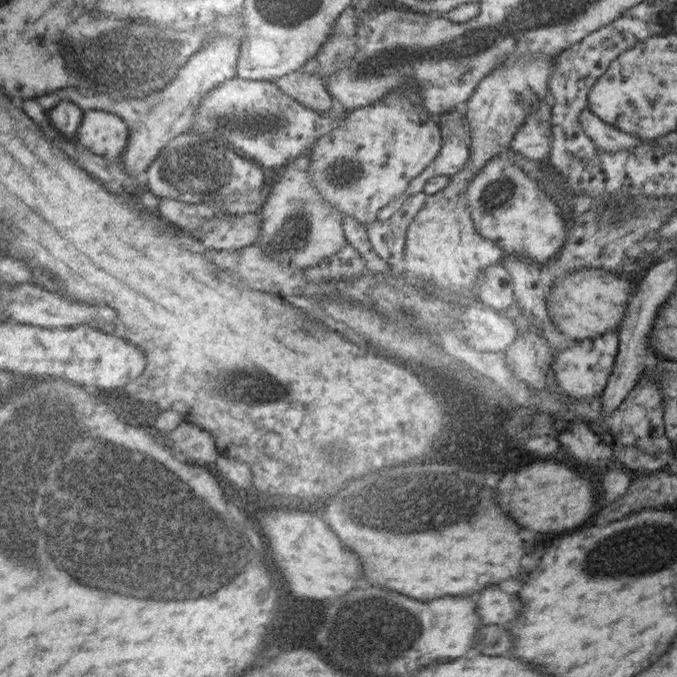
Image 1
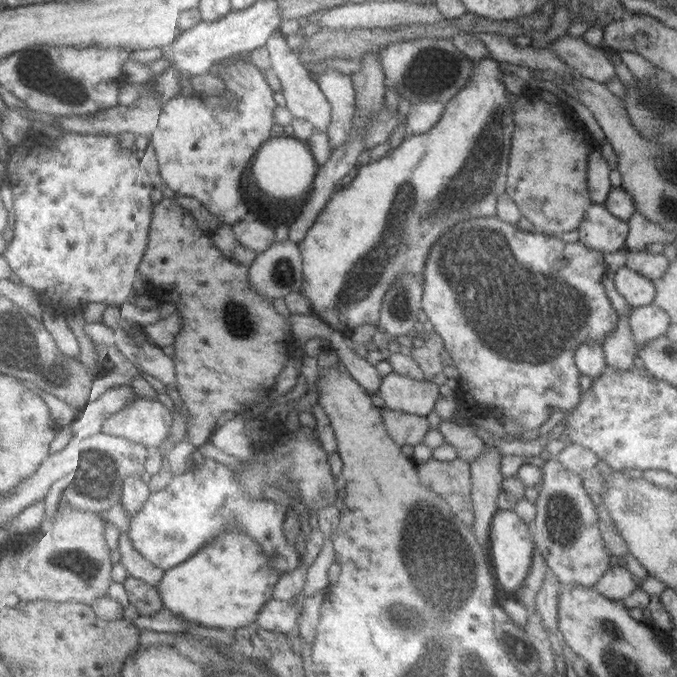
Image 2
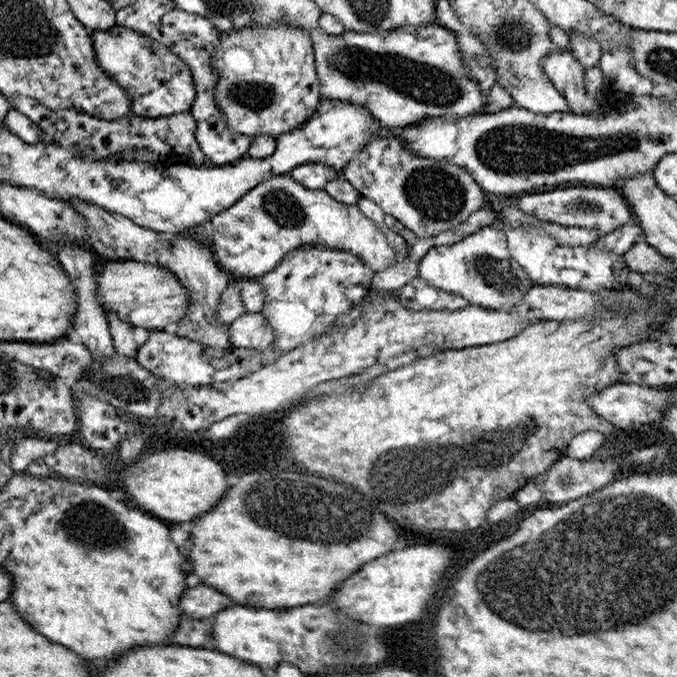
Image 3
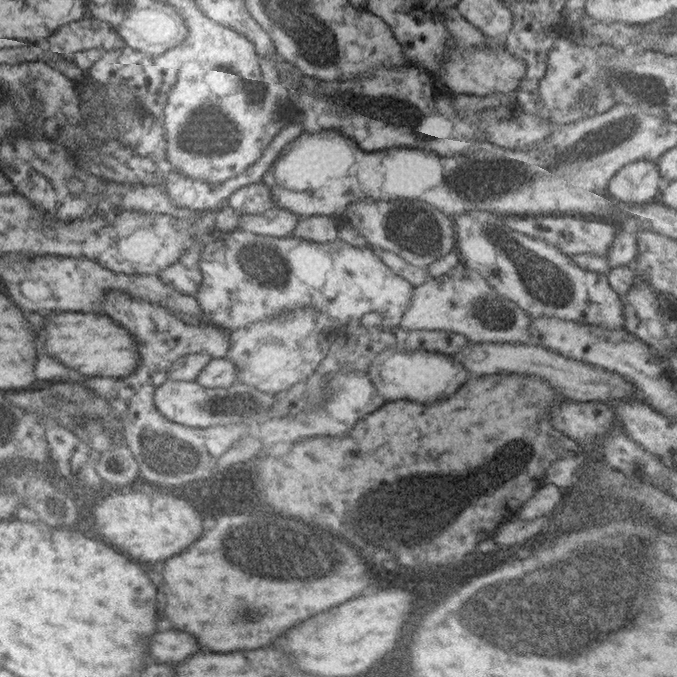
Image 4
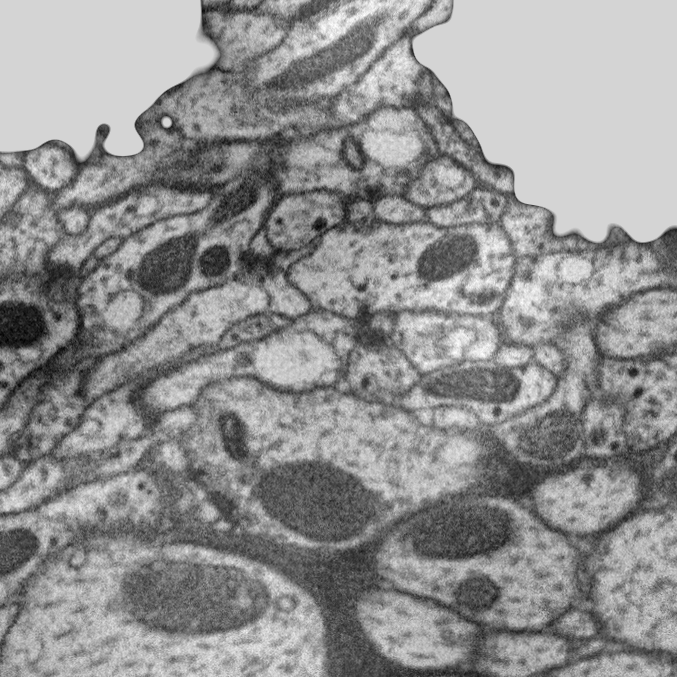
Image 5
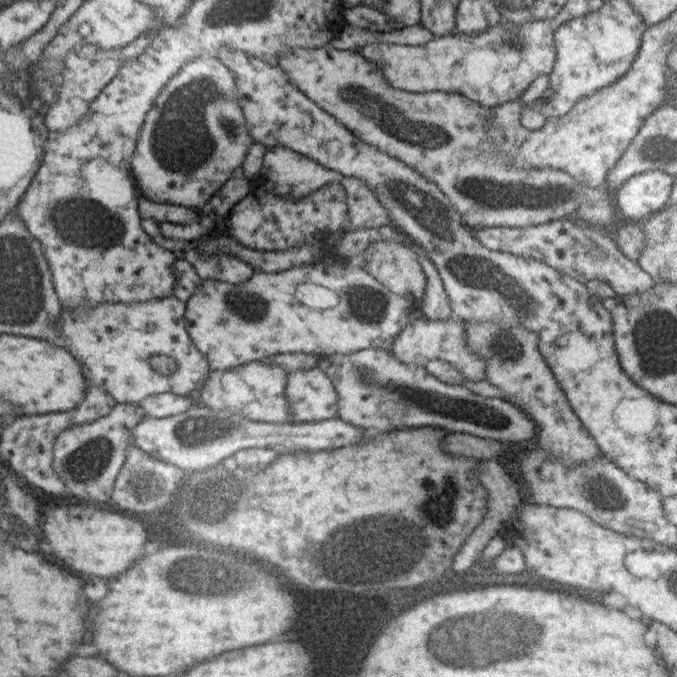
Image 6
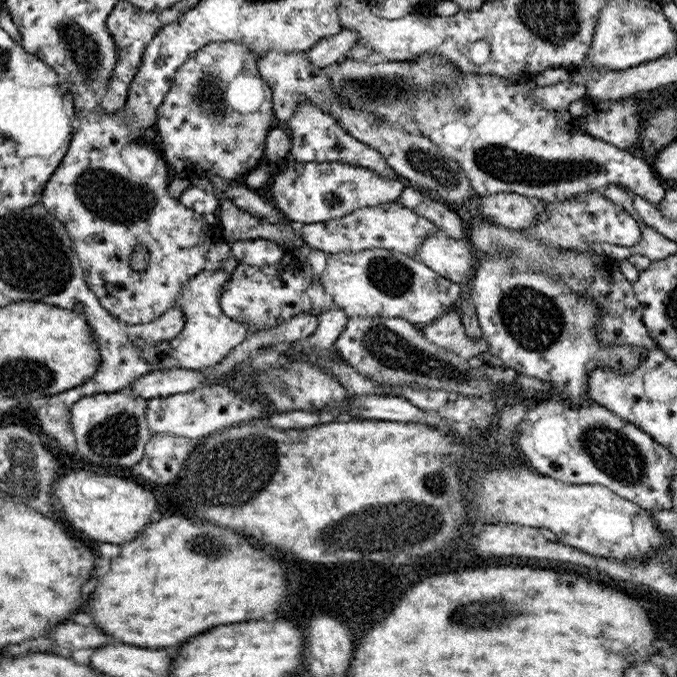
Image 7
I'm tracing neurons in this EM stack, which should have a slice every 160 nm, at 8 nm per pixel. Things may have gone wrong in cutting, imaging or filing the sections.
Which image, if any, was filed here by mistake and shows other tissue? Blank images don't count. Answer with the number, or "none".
2

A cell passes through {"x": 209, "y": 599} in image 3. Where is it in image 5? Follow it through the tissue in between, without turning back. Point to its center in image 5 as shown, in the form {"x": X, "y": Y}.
{"x": 578, "y": 625}

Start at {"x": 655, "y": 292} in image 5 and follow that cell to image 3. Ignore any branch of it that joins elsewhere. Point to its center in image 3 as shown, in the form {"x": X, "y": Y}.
{"x": 146, "y": 296}

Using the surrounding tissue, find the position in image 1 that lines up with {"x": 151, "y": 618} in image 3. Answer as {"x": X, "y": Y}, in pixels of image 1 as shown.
{"x": 570, "y": 627}

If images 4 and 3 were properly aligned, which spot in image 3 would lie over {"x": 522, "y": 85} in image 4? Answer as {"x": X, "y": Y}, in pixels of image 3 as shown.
{"x": 582, "y": 64}

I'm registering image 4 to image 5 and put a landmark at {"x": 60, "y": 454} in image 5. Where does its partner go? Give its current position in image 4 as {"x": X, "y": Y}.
{"x": 662, "y": 469}

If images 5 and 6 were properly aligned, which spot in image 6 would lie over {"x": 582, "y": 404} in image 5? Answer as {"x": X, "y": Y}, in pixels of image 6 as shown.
{"x": 108, "y": 451}

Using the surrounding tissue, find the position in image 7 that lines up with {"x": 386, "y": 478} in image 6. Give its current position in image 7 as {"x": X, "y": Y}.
{"x": 405, "y": 451}

